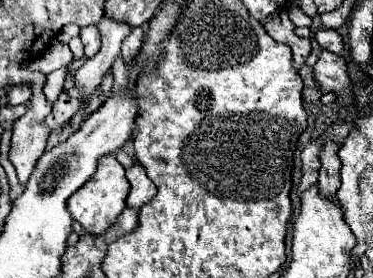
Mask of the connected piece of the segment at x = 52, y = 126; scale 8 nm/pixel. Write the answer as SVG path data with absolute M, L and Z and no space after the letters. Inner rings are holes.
M61 92L57 102L53 104L53 112L45 118L45 126L49 128L49 132L61 132L63 124L71 120L79 106L81 102L77 98L71 98L67 92Z

